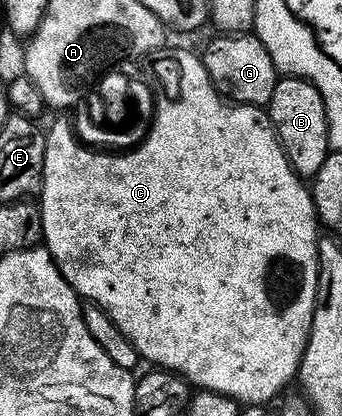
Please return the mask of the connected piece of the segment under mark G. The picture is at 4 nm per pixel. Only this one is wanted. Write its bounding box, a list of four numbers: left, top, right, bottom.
[201,35,280,106]

